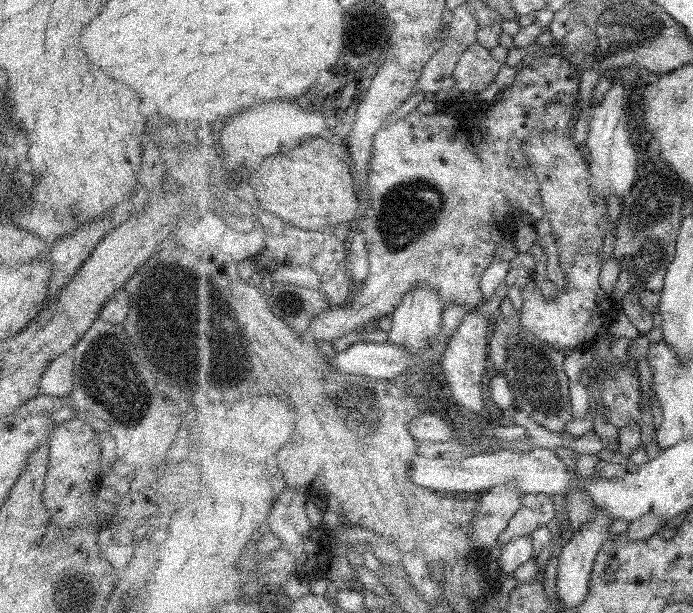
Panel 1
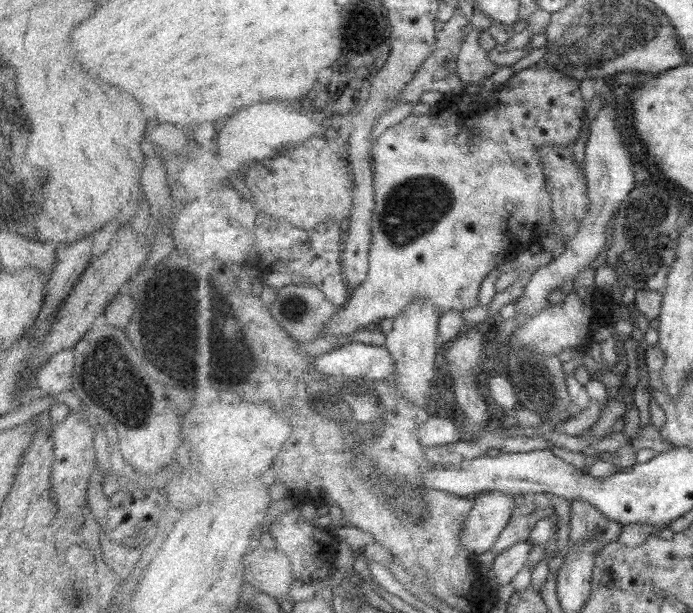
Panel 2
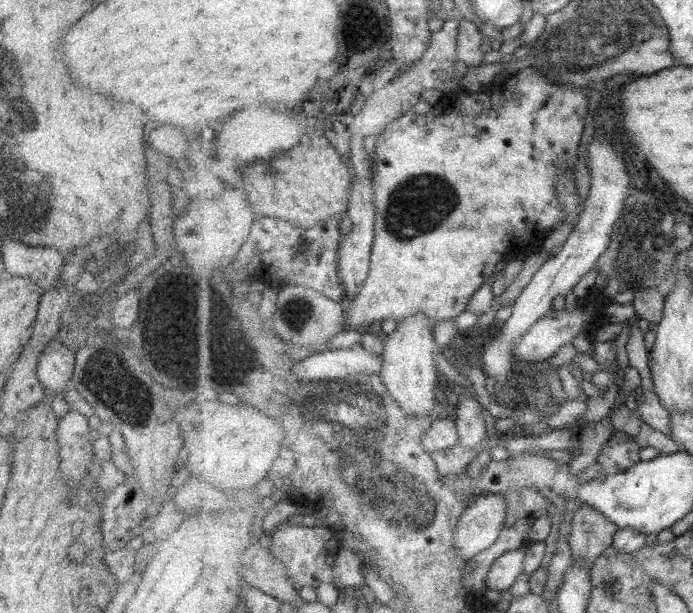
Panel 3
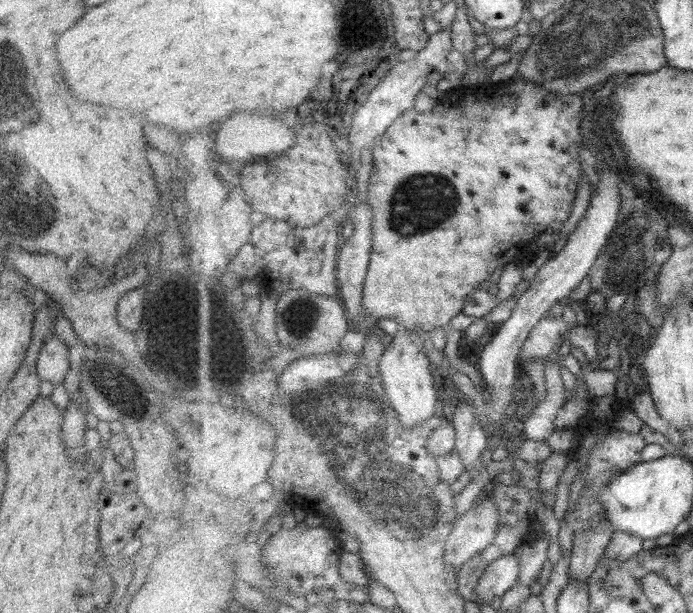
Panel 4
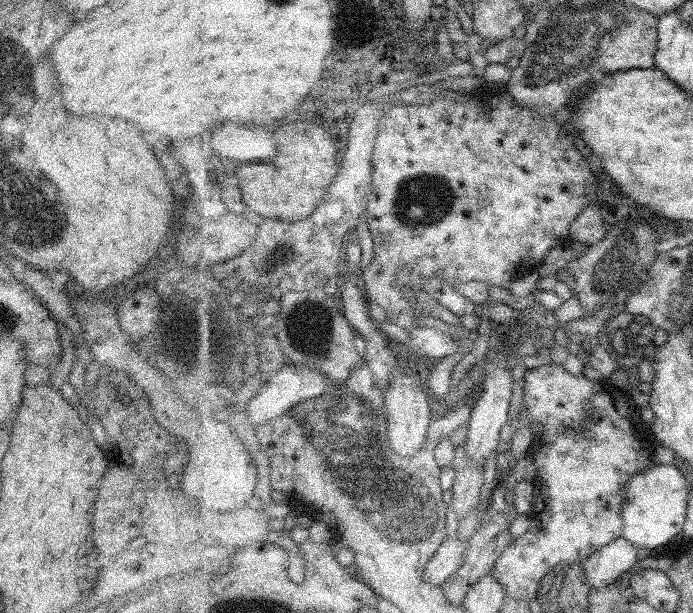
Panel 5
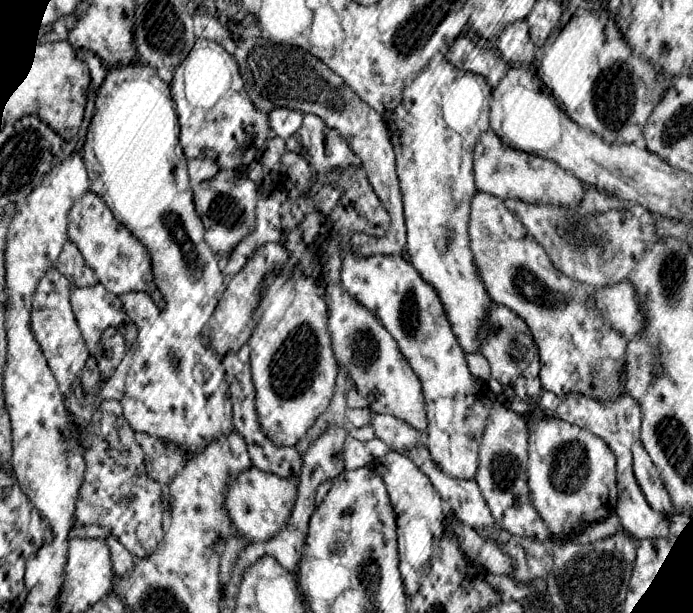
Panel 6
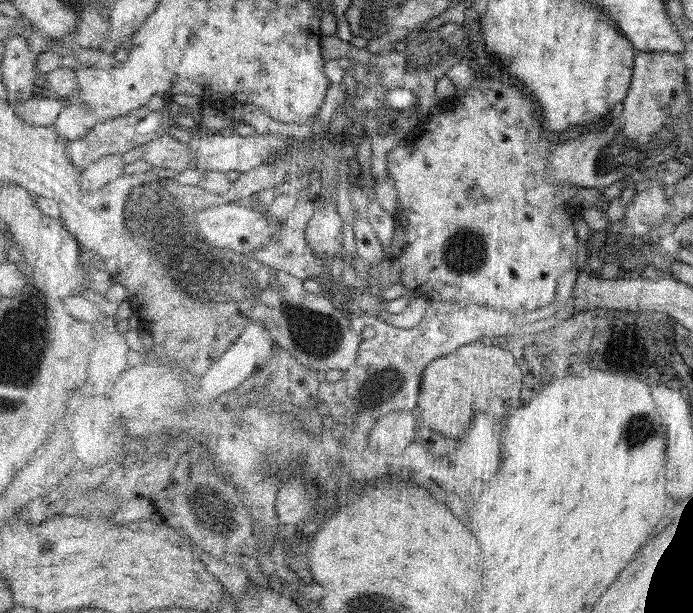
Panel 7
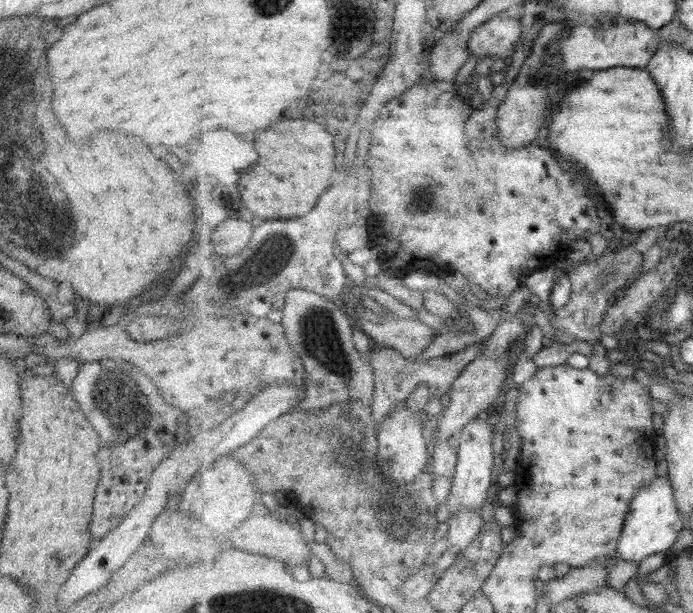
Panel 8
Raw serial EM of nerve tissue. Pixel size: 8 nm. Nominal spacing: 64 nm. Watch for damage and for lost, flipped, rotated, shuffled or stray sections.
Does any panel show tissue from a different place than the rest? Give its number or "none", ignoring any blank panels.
6

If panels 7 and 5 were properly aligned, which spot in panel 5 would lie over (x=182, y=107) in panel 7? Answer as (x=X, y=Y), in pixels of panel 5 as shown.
(x=513, y=504)

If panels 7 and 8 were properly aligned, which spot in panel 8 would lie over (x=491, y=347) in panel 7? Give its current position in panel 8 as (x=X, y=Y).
(x=333, y=156)

